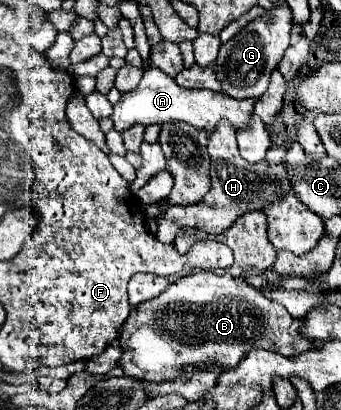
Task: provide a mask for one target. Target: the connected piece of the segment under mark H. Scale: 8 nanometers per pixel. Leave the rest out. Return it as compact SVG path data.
M222 120L216 128L216 132L208 134L208 154L212 158L212 168L210 168L210 176L212 176L212 190L206 194L206 198L200 204L194 206L170 206L166 216L158 220L158 234L156 238L162 244L172 244L174 236L180 228L190 226L196 230L202 230L206 234L218 236L222 234L226 228L230 228L230 224L234 224L234 220L238 216L242 216L242 212L250 212L250 210L266 210L266 206L270 206L278 196L284 194L294 194L294 188L290 188L290 176L286 172L286 164L268 164L268 162L258 162L258 164L248 164L246 160L242 160L240 152L238 152L238 142L236 142L236 130Z

